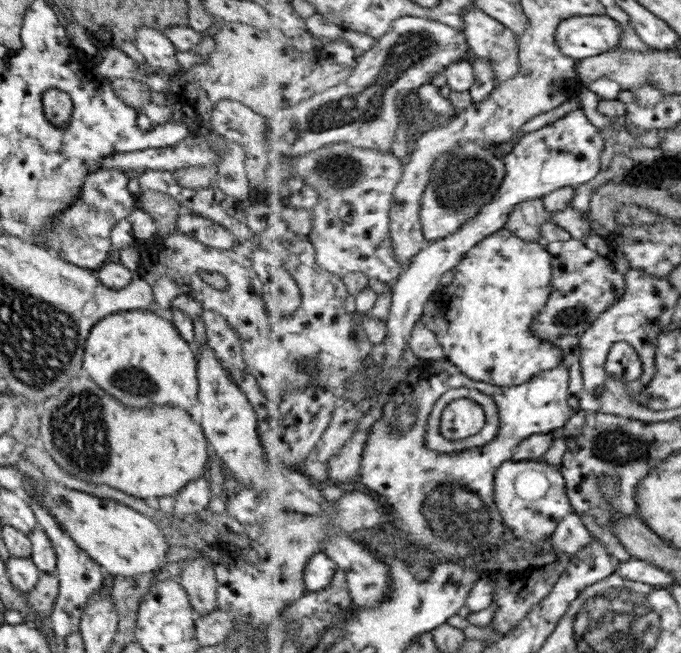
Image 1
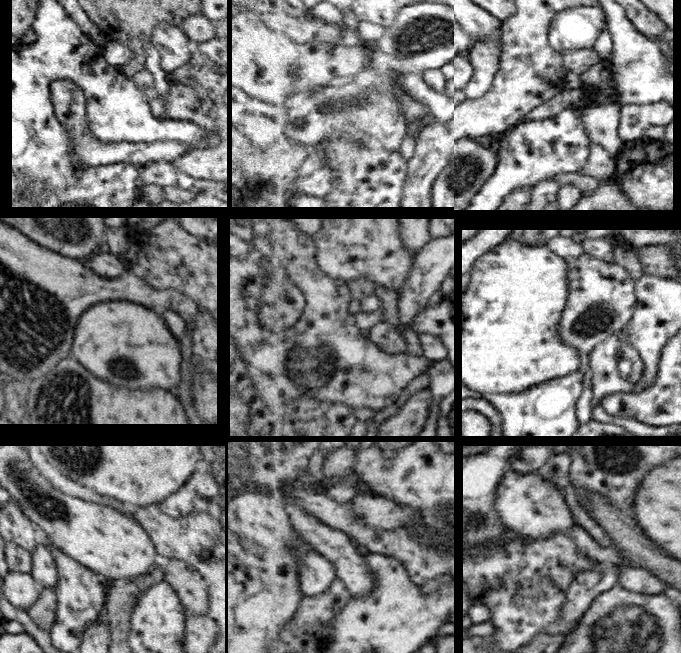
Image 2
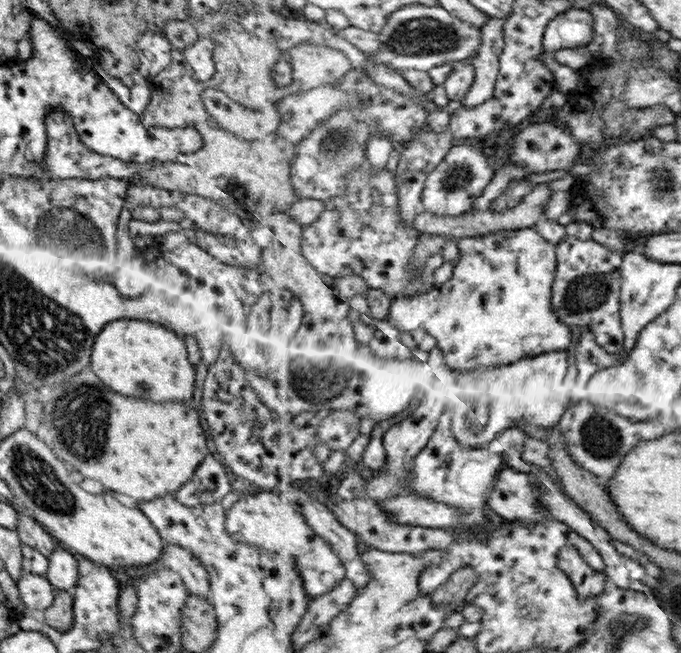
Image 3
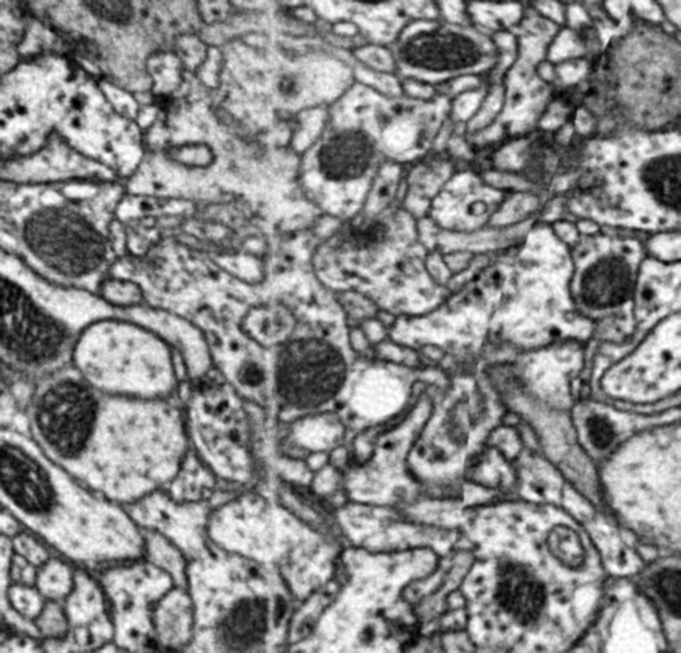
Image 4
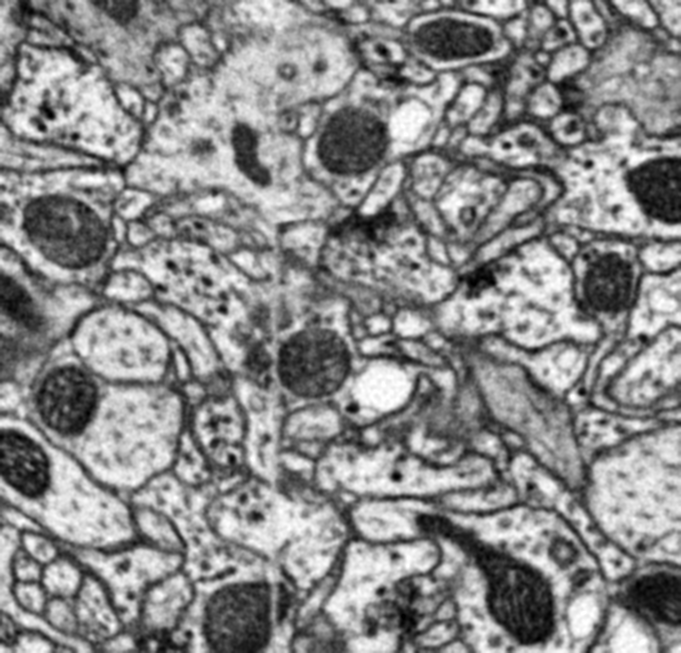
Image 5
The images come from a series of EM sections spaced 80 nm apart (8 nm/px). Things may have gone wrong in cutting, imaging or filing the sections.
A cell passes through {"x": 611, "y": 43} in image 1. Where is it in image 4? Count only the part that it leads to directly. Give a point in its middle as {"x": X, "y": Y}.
{"x": 571, "y": 44}

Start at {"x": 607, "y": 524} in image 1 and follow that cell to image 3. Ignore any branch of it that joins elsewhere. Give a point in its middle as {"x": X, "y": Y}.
{"x": 598, "y": 439}

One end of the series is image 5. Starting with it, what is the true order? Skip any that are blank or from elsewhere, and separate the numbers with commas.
5, 4, 3, 2, 1

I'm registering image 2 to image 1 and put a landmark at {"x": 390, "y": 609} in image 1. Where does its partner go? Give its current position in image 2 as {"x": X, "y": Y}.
{"x": 390, "y": 615}

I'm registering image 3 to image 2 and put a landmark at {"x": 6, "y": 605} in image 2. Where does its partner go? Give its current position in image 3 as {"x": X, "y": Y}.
{"x": 19, "y": 601}

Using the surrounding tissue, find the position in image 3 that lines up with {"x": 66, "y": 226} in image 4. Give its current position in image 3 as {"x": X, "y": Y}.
{"x": 71, "y": 222}

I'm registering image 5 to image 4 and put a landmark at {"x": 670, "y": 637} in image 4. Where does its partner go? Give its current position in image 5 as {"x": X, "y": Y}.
{"x": 667, "y": 646}

